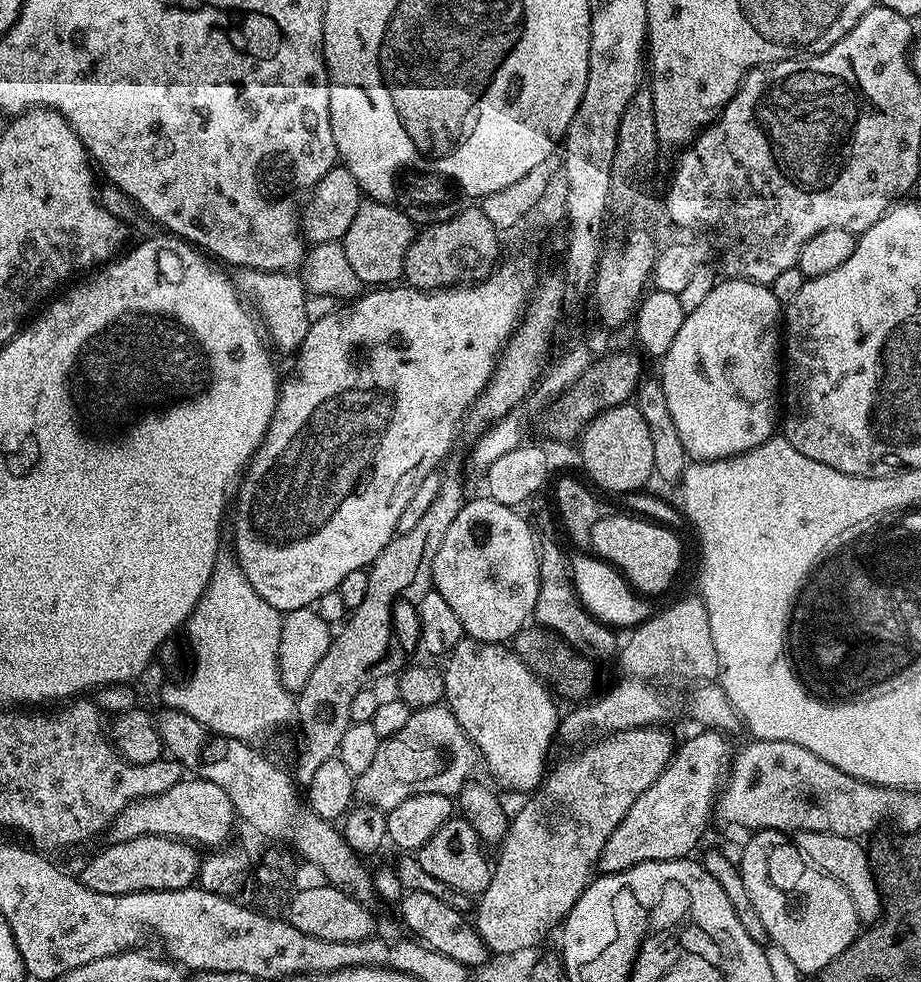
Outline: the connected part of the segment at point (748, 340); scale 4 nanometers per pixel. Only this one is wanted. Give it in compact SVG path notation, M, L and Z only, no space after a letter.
M721 279L714 284L710 294L699 303L698 308L685 315L682 330L674 334L674 342L670 342L670 350L666 350L659 364L658 379L666 394L666 407L670 409L670 418L674 418L674 430L678 430L678 438L682 438L684 451L693 461L724 460L727 456L737 456L762 446L762 442L772 439L777 431L778 413L782 408L782 301L774 298L772 289L767 284L759 284L753 280Z

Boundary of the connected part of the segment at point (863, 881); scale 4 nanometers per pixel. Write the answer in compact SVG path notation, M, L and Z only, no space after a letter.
M806 830L795 833L794 839L798 850L814 867L832 876L850 894L850 902L854 902L856 919L861 925L871 926L880 919L886 903L880 885L876 883L876 874L869 853L859 839L850 836L839 836L829 832Z

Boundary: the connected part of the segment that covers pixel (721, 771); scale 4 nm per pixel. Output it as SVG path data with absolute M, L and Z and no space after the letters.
M711 730L697 733L673 751L672 760L654 786L638 794L638 802L626 810L626 818L622 818L614 834L606 838L598 865L601 873L624 872L641 862L683 860L695 853L692 851L703 838L708 819L713 819L716 797L732 767L734 755L725 733Z

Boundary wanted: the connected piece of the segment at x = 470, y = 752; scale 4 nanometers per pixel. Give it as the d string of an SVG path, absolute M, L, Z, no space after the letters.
M443 703L426 706L424 709L413 711L410 722L398 730L390 738L380 741L378 754L374 762L366 770L366 774L355 777L355 799L362 804L369 804L381 808L387 813L392 808L397 808L406 798L414 794L442 794L453 798L459 797L464 785L473 779L472 771L478 768L478 753L472 740L462 726L458 726L458 718L454 718L451 708Z

